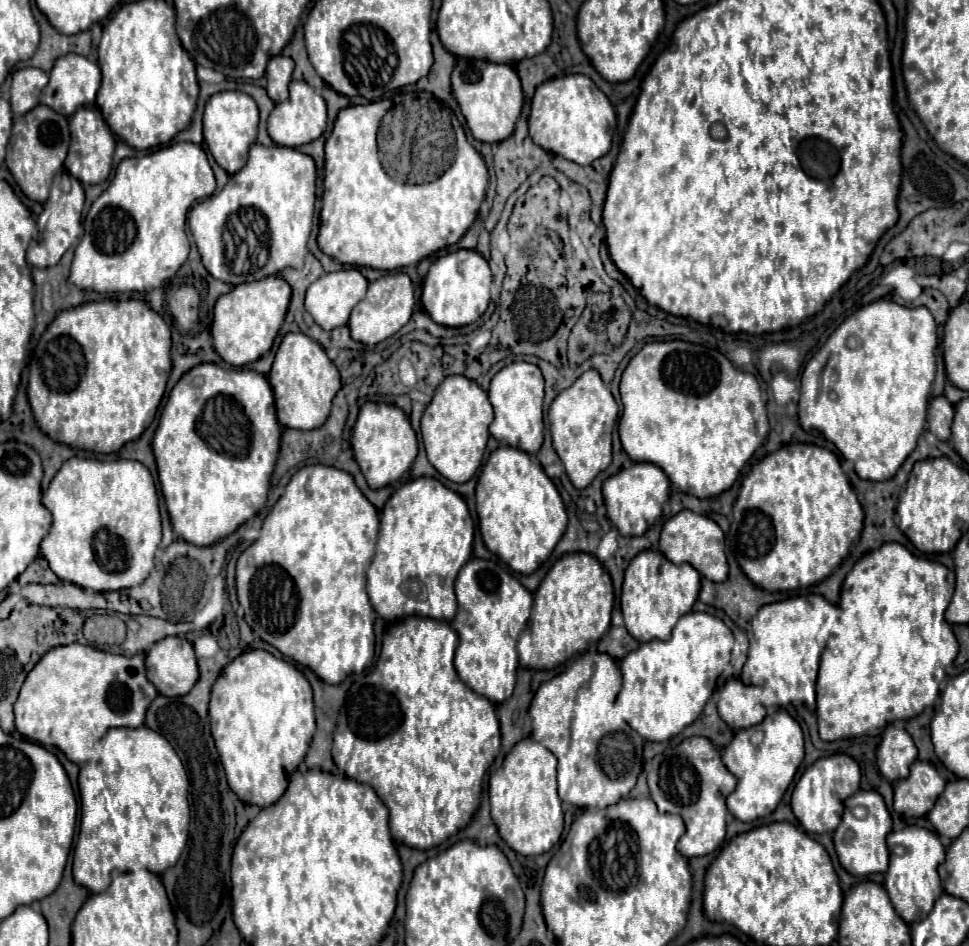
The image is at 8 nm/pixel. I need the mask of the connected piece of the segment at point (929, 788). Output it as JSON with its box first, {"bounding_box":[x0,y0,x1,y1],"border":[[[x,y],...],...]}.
{"bounding_box":[894,760,946,816],"border":[[[916,760],[910,766],[910,776],[894,784],[894,810],[904,816],[926,816],[936,798],[942,794],[946,782],[928,762]]]}

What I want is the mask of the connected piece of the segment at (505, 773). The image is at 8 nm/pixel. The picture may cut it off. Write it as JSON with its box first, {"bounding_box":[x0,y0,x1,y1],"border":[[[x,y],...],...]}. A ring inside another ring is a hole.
{"bounding_box":[488,738,564,856],"border":[[[532,738],[520,740],[504,758],[502,766],[490,775],[488,794],[490,794],[490,814],[498,828],[498,834],[514,852],[522,856],[536,856],[548,852],[554,844],[560,842],[564,830],[564,814],[562,814],[562,802],[556,792],[556,756],[550,750],[544,750],[540,742]]]}

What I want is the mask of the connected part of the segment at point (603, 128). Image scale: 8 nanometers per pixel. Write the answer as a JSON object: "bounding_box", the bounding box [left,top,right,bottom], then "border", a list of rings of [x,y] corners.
{"bounding_box":[528,74,616,166],"border":[[[568,74],[544,82],[532,98],[532,112],[528,118],[532,140],[546,152],[558,154],[580,166],[590,166],[602,158],[610,146],[616,128],[616,112],[598,86],[584,74]]]}

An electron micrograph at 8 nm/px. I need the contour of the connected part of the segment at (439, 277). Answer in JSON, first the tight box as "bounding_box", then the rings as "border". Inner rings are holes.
{"bounding_box":[422,250,492,328],"border":[[[456,250],[432,262],[422,288],[422,306],[426,314],[440,326],[460,328],[476,322],[490,304],[492,270],[476,250]]]}

